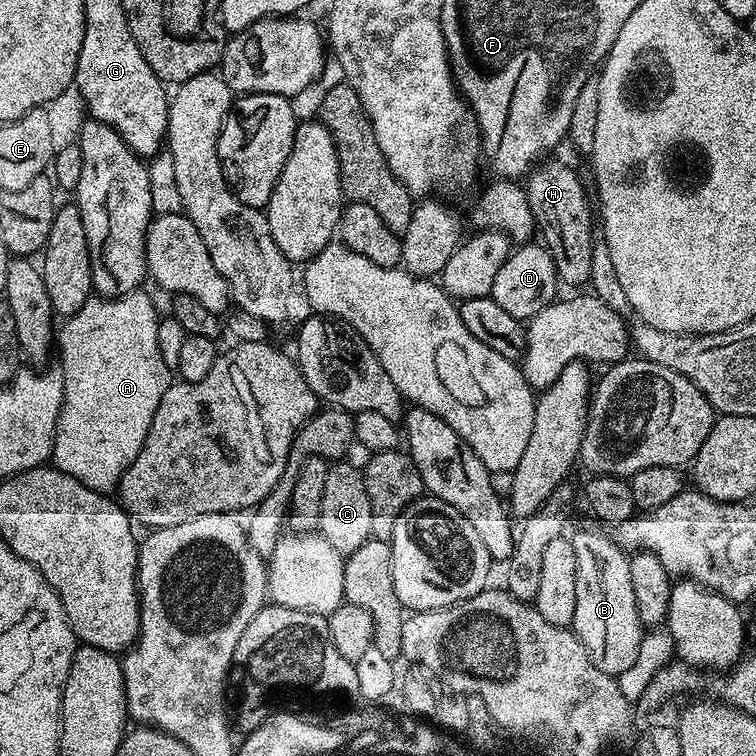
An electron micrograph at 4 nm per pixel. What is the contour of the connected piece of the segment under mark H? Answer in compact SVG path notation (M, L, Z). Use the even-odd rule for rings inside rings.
M545 159L537 163L526 177L526 191L528 194L528 205L534 214L539 231L544 231L543 239L546 247L552 253L556 263L556 274L561 285L564 284L584 284L587 285L592 279L592 216L594 220L594 210L588 206L588 198L584 194L584 186L576 177L576 172L572 168L567 168L564 164L559 164L556 160Z

